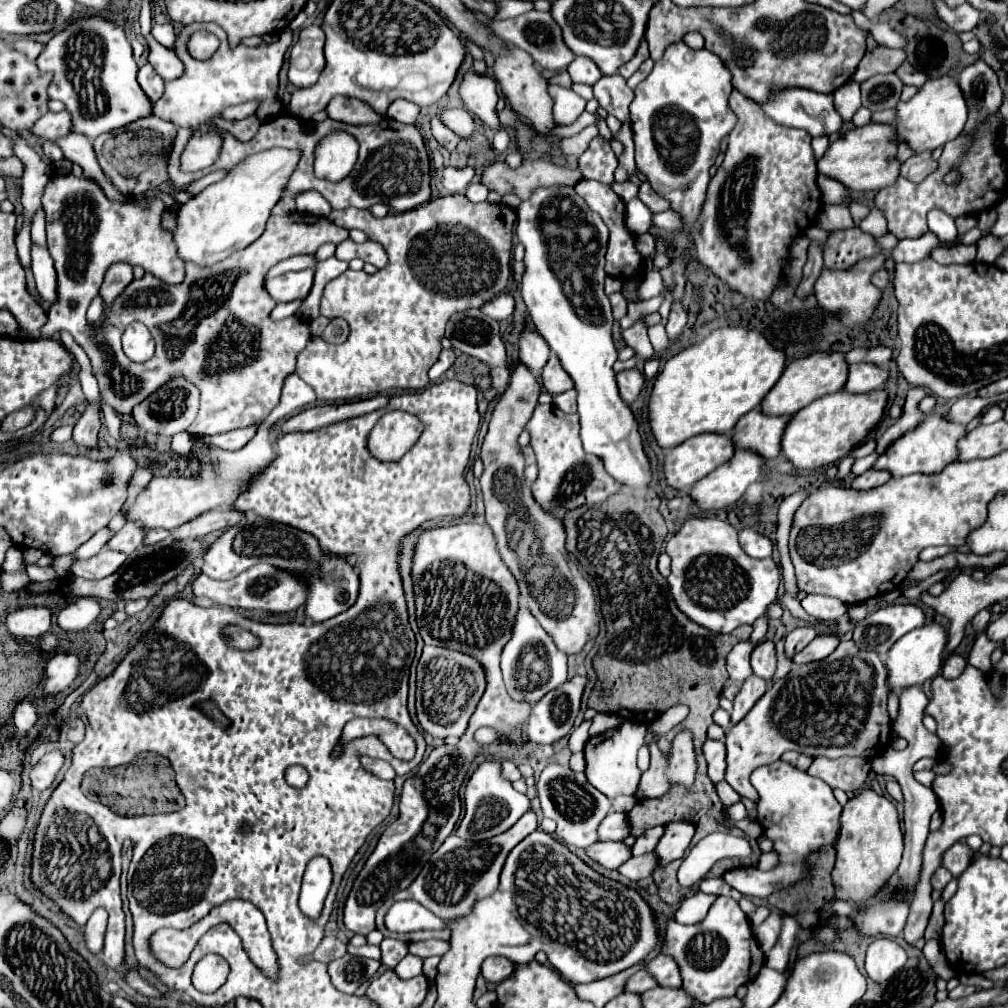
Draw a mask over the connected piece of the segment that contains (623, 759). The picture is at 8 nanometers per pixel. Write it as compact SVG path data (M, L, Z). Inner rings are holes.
M623 721L619 727L603 735L591 737L585 745L585 761L587 761L585 775L589 783L597 787L603 795L607 795L609 799L615 799L617 795L635 795L641 781L641 771L635 759L643 743L645 743L645 725L635 721ZM627 755L629 755L629 761L627 761Z

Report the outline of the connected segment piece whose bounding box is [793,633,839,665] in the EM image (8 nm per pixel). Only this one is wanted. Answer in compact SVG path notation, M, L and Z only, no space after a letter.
M823 633L817 639L813 639L813 643L809 643L809 647L805 647L805 651L797 653L793 657L793 663L801 665L801 663L811 663L811 661L821 661L825 657L829 657L839 645L839 637L837 633Z

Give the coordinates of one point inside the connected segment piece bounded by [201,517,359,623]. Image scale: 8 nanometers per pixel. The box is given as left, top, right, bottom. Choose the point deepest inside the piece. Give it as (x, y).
(332, 584)

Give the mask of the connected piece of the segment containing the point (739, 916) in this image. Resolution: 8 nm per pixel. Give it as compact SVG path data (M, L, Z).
M717 897L707 917L697 925L679 925L677 921L669 921L663 953L677 959L685 991L689 991L701 1005L735 995L741 985L747 985L757 977L761 965L765 963L765 955L753 935L749 917L731 897Z

